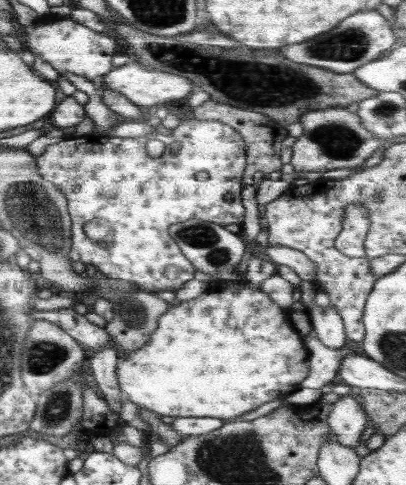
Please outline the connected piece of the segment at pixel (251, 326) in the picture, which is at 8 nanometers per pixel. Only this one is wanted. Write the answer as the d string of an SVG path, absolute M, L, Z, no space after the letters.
M239 283L236 288L224 288L224 290L218 290L218 292L208 292L206 290L197 298L182 301L179 306L170 307L158 319L158 325L150 334L148 343L128 353L124 359L118 360L116 376L118 376L118 388L120 388L123 400L136 404L140 409L152 411L160 416L234 418L258 408L260 404L266 404L266 402L276 399L284 400L290 393L297 391L301 382L308 377L308 371L310 371L308 358L305 342L291 324L289 312L280 308L278 304L274 304L269 299L268 294L260 289L248 287L242 288L242 292L240 292Z

